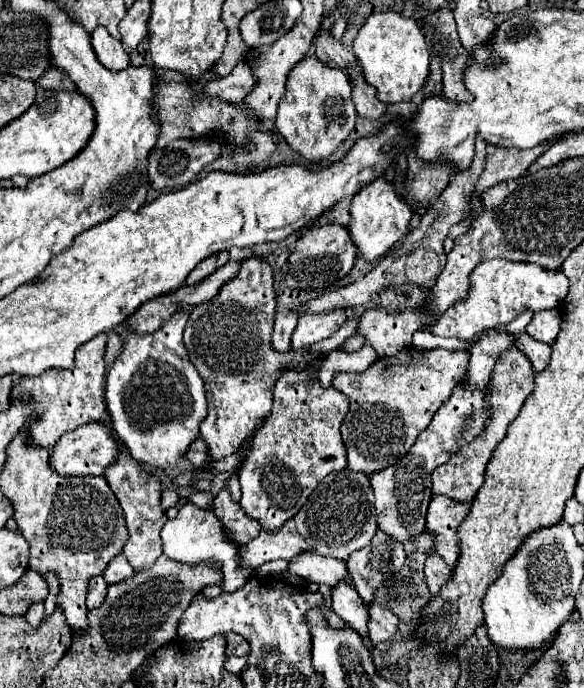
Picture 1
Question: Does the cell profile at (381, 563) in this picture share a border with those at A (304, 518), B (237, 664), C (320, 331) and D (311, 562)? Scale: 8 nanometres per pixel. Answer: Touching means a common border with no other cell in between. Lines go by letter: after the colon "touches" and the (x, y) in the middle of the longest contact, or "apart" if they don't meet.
A: touches (364, 546)
B: apart
C: apart
D: touches (349, 573)

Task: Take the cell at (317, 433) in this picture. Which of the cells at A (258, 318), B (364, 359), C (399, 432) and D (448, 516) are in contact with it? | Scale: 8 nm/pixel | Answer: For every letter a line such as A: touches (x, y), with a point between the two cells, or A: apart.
A: touches (273, 393)
B: touches (321, 384)
C: touches (342, 422)
D: apart

